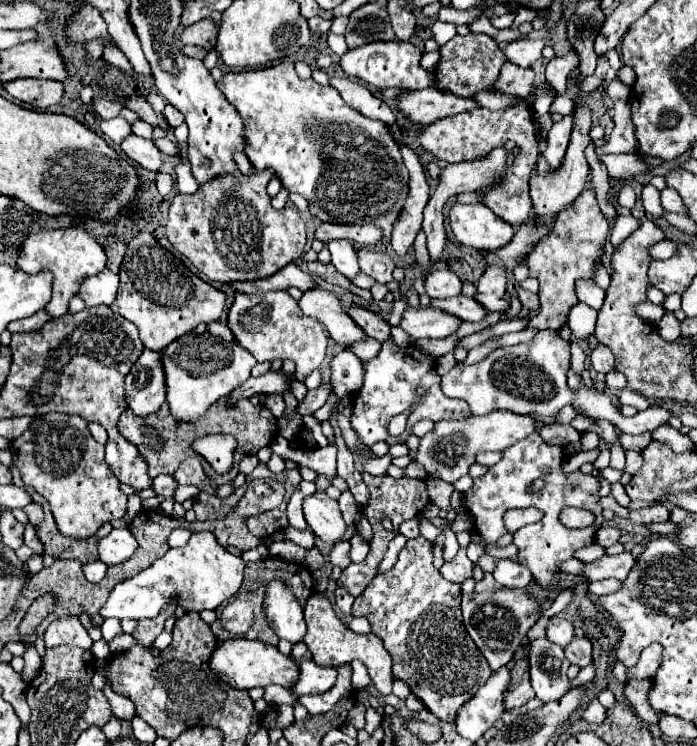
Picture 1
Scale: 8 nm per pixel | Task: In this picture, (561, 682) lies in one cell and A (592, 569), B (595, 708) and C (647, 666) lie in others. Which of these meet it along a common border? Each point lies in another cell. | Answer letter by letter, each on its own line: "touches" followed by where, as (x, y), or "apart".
A: apart
B: apart
C: apart

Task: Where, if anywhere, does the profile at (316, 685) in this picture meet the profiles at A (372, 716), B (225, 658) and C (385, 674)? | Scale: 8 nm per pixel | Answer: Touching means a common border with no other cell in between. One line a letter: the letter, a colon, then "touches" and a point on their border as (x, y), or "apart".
A: apart
B: touches (298, 675)
C: touches (322, 666)

